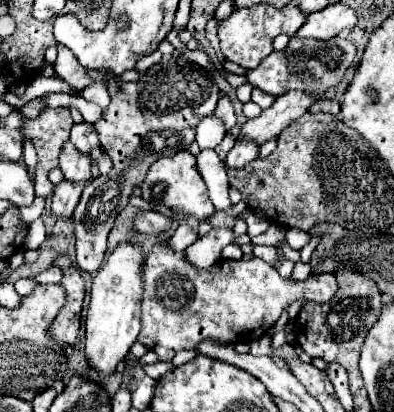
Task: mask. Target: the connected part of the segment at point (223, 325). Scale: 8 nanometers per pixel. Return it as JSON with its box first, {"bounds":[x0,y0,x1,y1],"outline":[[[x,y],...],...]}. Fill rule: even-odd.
{"bounds":[137,236,337,362],"outline":[[[165,236],[151,248],[145,264],[145,316],[141,312],[141,332],[137,340],[157,352],[163,362],[169,362],[179,350],[193,350],[205,338],[253,342],[275,326],[289,302],[305,298],[323,304],[337,292],[333,274],[319,274],[309,276],[305,282],[293,282],[281,278],[279,272],[261,258],[219,260],[211,270],[199,272],[183,258],[183,252],[175,252],[167,246]]]}

